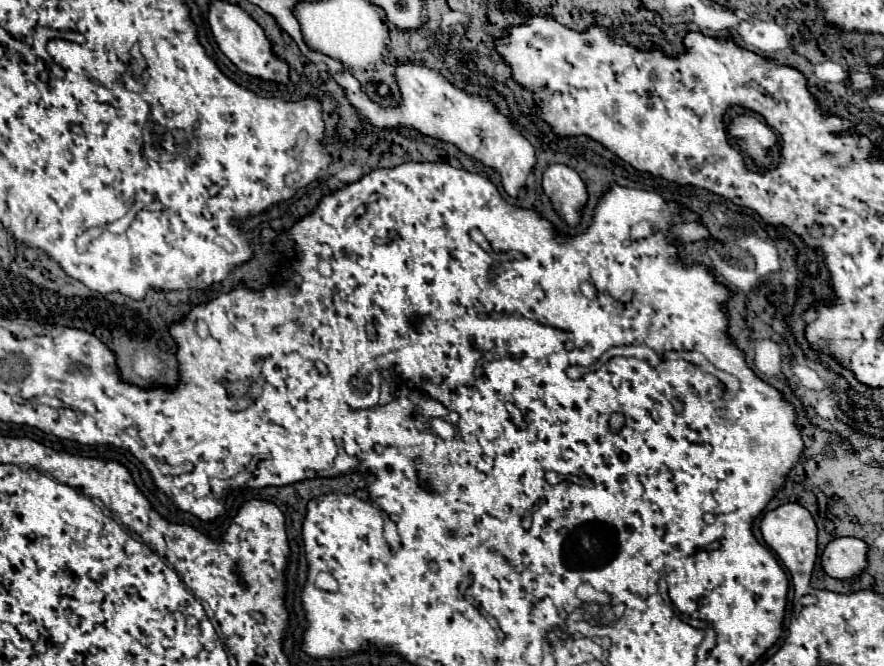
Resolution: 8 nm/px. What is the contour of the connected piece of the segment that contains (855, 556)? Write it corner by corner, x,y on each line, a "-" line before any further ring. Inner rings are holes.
858,538
832,540
821,555
821,566
832,578
852,578
866,566
866,542

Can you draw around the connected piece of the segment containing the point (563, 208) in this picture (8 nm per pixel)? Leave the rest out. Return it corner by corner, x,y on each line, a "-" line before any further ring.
552,164
544,172
544,192
552,200
554,210
570,224
580,222
580,208
586,204
588,194
582,178
564,164

